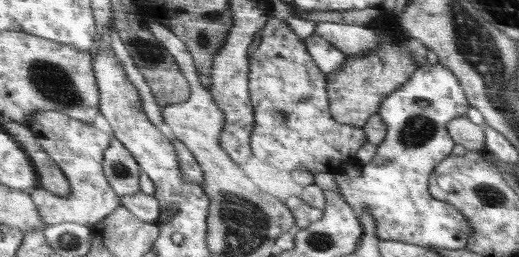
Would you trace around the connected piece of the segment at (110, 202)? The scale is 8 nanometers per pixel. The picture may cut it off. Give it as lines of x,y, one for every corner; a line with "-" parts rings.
37,111
33,115
30,130
41,140
46,151
50,152
73,184
72,193
67,196
56,195
41,186
32,191
32,199
37,203
47,225
76,222
93,227
113,215
123,203
122,196
110,183
105,170
106,152
114,140
113,134
106,134
95,124
60,111

